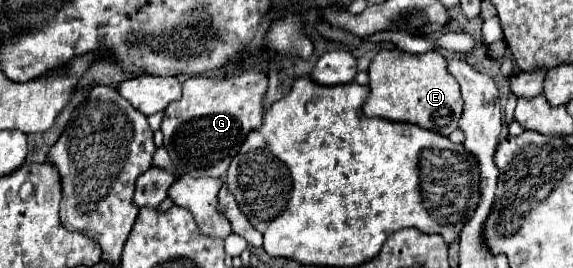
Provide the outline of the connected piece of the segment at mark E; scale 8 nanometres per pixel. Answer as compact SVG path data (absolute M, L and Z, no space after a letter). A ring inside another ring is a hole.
M399 49L379 51L369 65L369 89L371 95L363 105L363 113L367 117L413 123L443 137L457 129L457 119L463 111L459 83L447 71L445 57L437 51L421 55L411 55Z

